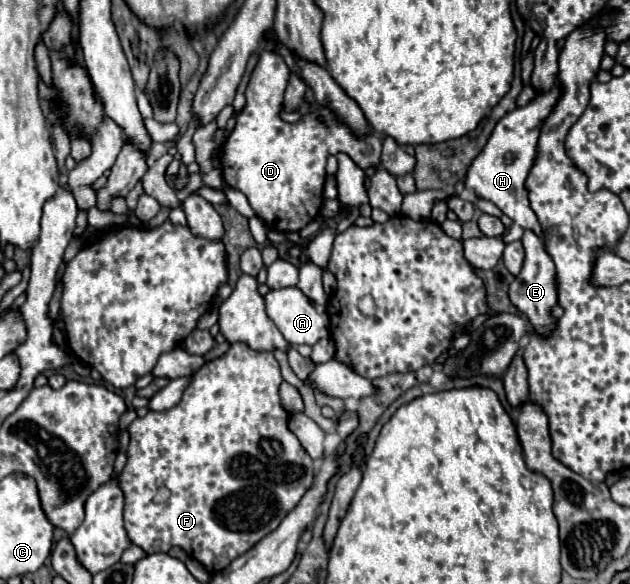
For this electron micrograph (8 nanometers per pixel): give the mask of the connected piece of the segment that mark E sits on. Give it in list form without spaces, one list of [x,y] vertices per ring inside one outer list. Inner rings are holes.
[[[526,231],[522,237],[524,243],[524,267],[520,269],[520,275],[514,277],[514,281],[508,287],[508,297],[512,301],[512,305],[518,307],[518,311],[522,311],[534,325],[534,331],[540,335],[548,335],[556,323],[556,319],[550,315],[550,309],[556,305],[556,271],[554,271],[554,263],[550,259],[550,255],[544,249],[544,243],[538,235],[534,235],[532,231]]]

